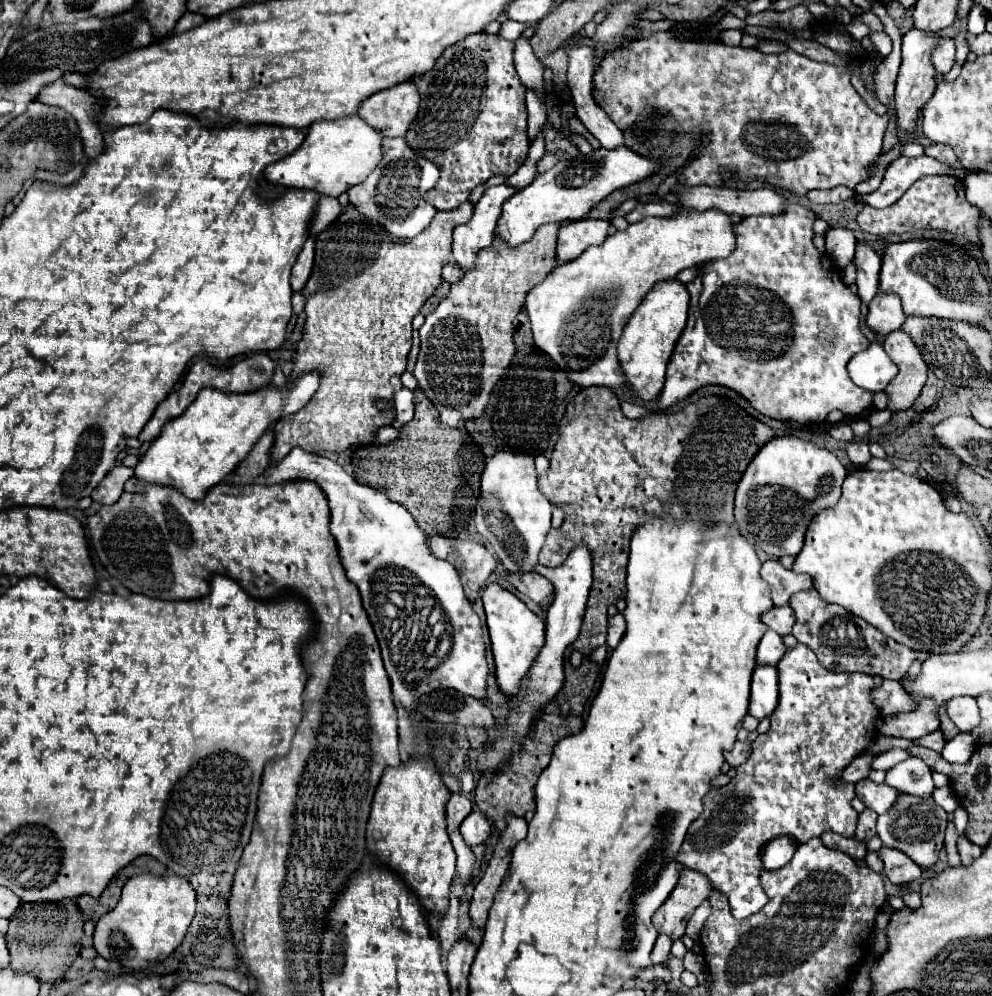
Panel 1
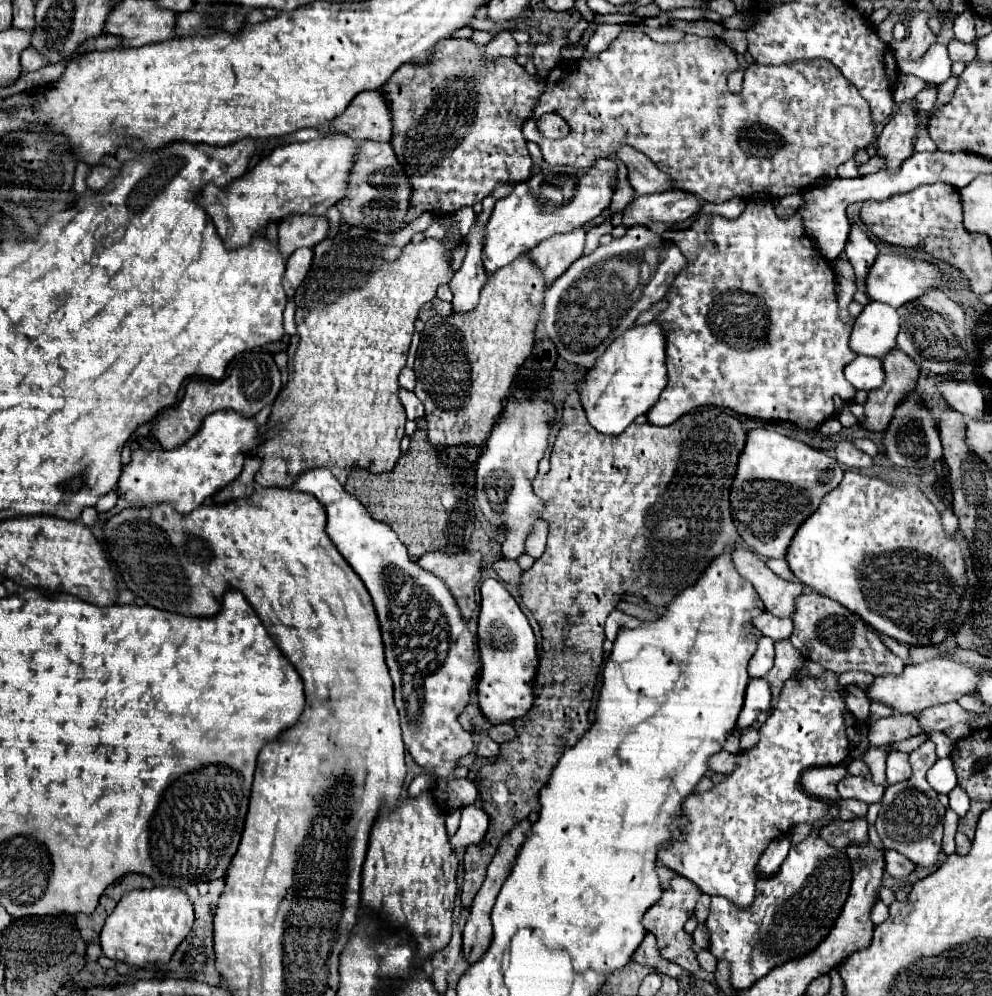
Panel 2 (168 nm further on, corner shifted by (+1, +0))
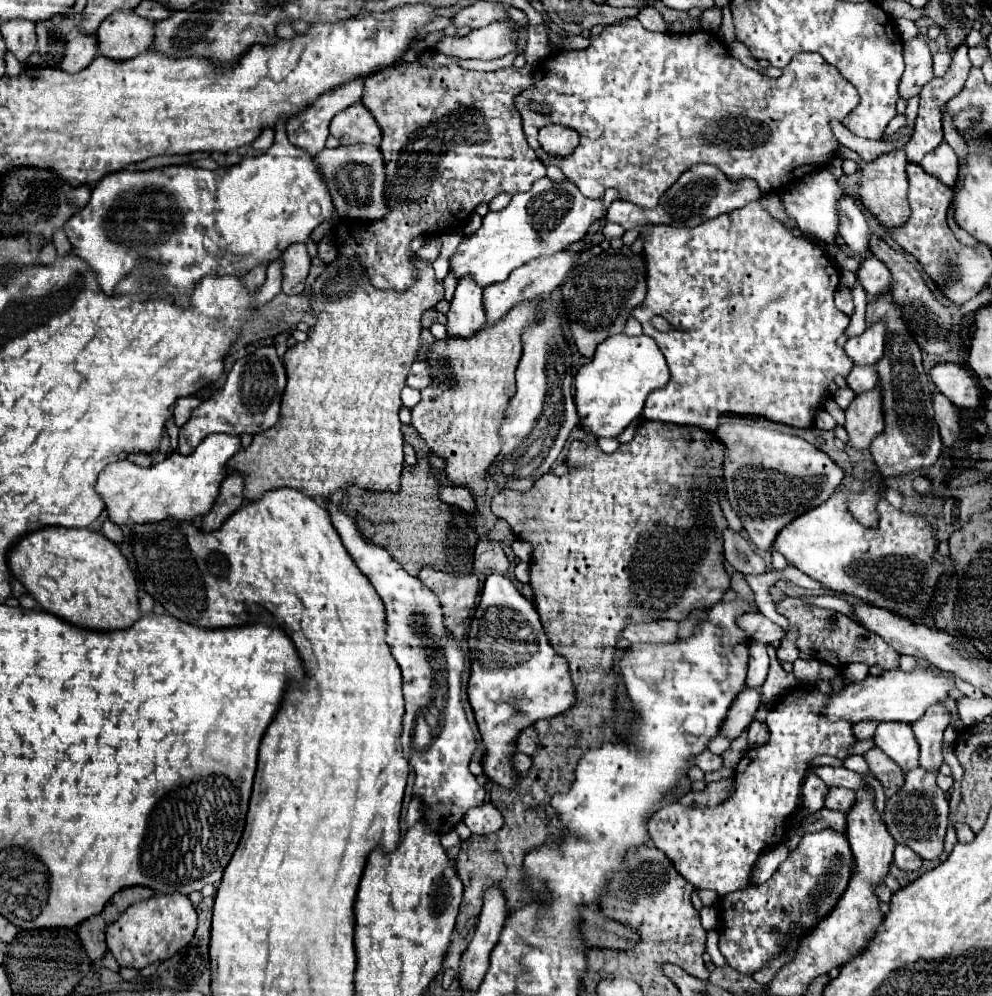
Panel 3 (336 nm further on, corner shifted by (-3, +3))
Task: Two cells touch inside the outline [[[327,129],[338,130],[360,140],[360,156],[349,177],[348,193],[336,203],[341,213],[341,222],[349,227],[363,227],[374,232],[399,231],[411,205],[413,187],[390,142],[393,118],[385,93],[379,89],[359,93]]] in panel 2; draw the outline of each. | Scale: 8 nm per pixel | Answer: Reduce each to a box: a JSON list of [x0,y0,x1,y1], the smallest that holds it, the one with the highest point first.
[[327,89,393,142],[336,140,413,232]]

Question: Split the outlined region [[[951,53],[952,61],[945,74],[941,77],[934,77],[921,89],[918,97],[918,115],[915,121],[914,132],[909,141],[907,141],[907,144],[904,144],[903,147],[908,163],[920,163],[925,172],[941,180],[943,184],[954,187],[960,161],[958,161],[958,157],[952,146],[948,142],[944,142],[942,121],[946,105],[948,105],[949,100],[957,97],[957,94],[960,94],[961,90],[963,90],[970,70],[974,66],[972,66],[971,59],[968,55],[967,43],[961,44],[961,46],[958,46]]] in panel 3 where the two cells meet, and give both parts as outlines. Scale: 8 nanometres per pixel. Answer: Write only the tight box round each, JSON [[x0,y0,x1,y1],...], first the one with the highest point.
[[903,43,974,163],[920,142,960,187]]

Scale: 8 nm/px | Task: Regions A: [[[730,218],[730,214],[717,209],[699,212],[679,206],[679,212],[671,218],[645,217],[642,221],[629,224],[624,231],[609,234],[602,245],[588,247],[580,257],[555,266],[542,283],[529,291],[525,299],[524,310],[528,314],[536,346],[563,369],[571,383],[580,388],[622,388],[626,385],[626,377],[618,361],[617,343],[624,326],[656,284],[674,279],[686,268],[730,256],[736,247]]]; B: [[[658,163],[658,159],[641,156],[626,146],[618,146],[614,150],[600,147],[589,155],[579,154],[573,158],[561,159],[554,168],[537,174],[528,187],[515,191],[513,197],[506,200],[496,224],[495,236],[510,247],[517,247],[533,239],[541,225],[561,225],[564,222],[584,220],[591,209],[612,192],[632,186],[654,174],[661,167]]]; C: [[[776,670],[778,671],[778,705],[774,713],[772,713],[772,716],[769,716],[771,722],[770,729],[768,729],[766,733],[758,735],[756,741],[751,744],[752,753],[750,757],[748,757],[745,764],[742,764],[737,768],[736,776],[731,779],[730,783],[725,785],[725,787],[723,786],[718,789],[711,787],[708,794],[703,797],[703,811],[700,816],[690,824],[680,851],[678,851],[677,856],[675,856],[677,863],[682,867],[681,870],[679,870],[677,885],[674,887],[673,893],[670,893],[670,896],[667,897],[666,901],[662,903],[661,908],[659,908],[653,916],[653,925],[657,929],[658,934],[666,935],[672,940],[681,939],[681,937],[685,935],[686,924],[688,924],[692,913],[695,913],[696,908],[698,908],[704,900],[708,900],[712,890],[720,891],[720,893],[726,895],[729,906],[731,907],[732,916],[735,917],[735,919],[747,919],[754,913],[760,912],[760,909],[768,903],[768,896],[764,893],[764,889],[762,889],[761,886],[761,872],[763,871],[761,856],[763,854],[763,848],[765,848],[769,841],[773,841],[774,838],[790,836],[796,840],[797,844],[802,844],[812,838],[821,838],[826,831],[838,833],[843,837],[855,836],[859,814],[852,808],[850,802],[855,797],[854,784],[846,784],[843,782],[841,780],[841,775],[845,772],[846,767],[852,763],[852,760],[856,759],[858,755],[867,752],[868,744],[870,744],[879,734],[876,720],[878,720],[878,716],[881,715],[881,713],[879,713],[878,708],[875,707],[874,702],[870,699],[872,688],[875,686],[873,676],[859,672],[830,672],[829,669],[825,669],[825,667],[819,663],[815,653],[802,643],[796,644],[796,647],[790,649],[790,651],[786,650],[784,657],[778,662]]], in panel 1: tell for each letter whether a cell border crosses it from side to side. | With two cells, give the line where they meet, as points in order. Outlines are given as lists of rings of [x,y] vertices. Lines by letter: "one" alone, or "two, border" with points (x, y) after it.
A: one
B: one
C: two, border (682, 867), (700, 872), (713, 889)

